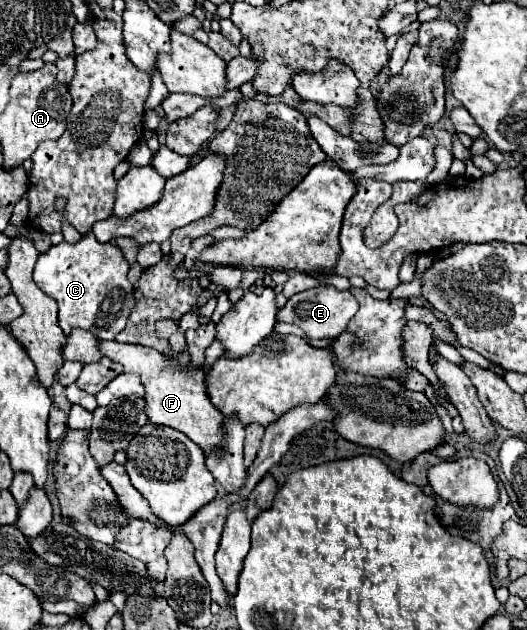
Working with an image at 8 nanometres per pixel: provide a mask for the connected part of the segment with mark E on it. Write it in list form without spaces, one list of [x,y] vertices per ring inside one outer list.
[[[321,282],[317,288],[291,296],[287,304],[279,310],[277,320],[297,324],[309,338],[335,338],[337,334],[345,332],[349,320],[357,314],[357,308],[359,304],[351,292],[341,292],[327,282]]]

